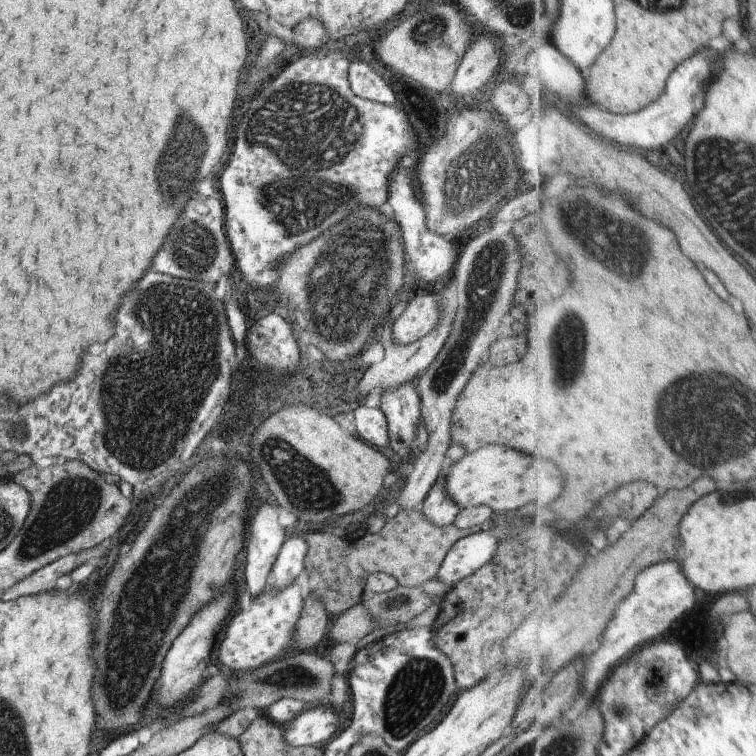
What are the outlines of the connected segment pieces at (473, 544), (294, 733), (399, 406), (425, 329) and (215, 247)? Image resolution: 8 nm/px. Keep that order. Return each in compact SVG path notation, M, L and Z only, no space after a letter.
M480 530L461 537L447 550L433 579L441 584L455 584L487 562L496 548L497 540L489 531Z
M328 702L309 706L285 730L281 728L283 738L294 747L311 745L319 748L345 725L348 710L348 706L340 710L333 709Z
M408 381L380 396L379 409L383 412L388 430L387 446L404 456L414 442L420 417L420 398L414 386L414 381Z
M413 290L404 310L389 328L395 346L410 345L427 336L439 322L439 303L431 291Z
M215 198L207 200L189 200L187 210L174 220L170 233L163 241L163 248L153 258L151 268L155 272L169 276L213 283L221 276L234 279L234 262L224 231L224 210Z

